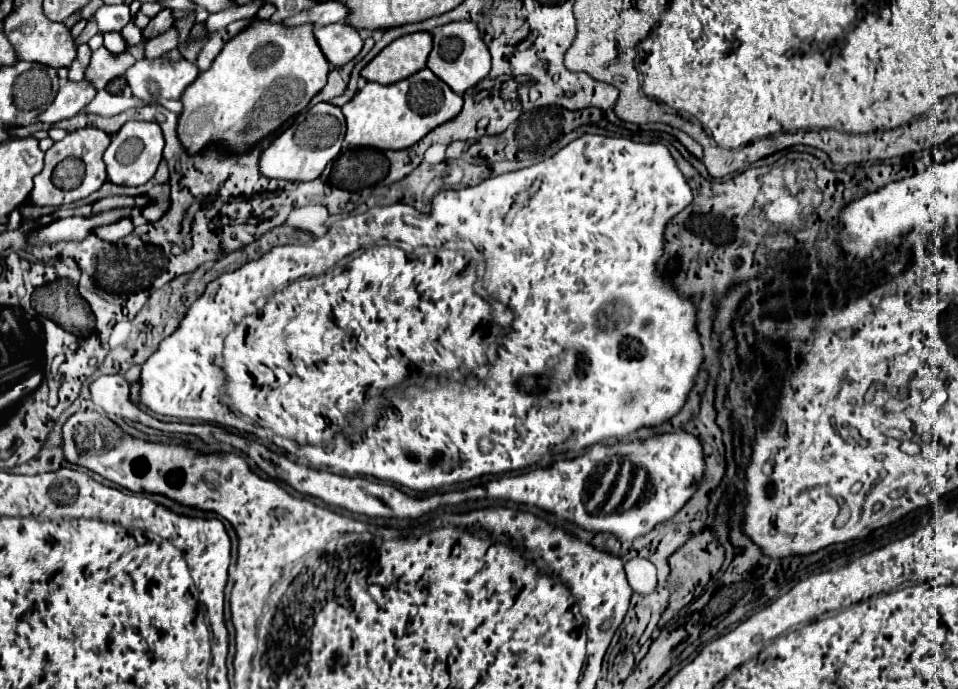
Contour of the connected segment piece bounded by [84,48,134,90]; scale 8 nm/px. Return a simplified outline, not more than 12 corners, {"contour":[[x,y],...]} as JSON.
{"contour":[[98,48],[84,72],[96,90],[122,76],[134,56]]}

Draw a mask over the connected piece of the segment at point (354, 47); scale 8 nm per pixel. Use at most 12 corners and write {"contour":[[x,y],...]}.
{"contour":[[344,22],[314,28],[332,68],[350,62],[364,44]]}

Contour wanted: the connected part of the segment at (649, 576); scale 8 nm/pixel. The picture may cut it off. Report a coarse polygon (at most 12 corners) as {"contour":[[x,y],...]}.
{"contour":[[646,558],[624,562],[634,592],[656,590],[656,568]]}

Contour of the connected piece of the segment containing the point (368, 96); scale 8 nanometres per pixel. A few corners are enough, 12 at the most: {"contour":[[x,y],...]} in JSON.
{"contour":[[428,68],[368,82],[346,142],[404,150],[456,118],[462,96]]}

